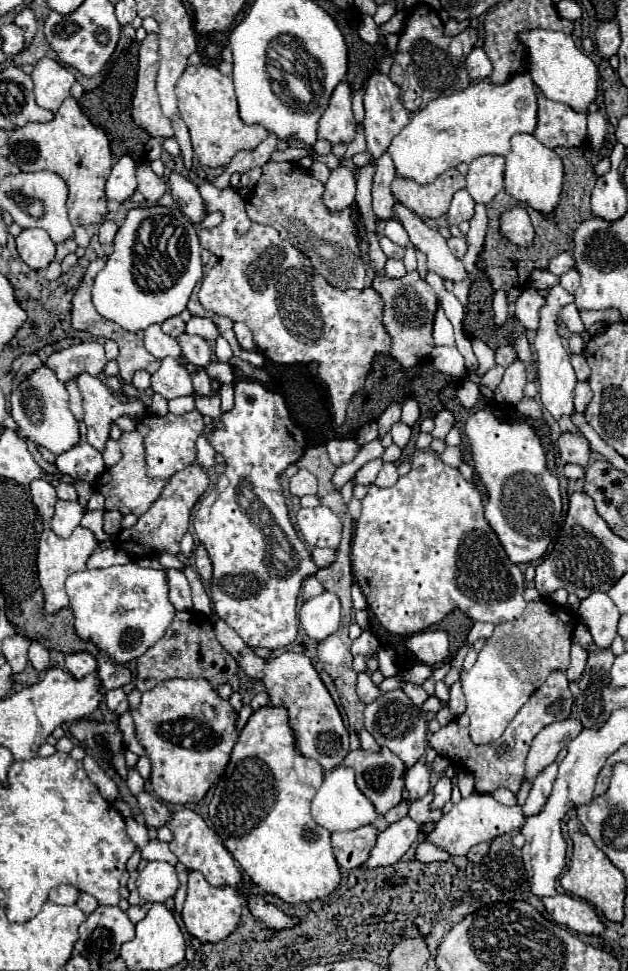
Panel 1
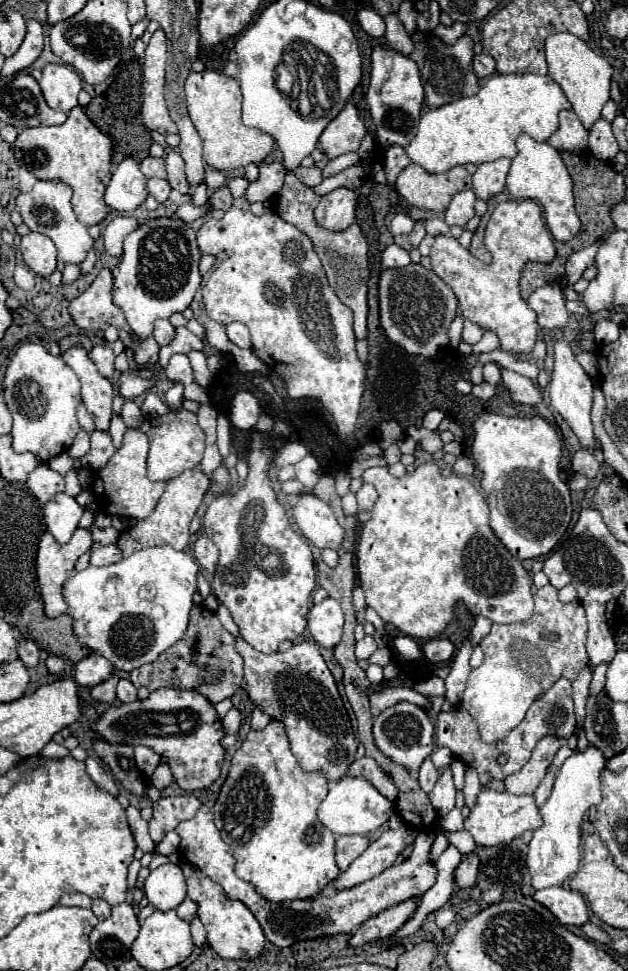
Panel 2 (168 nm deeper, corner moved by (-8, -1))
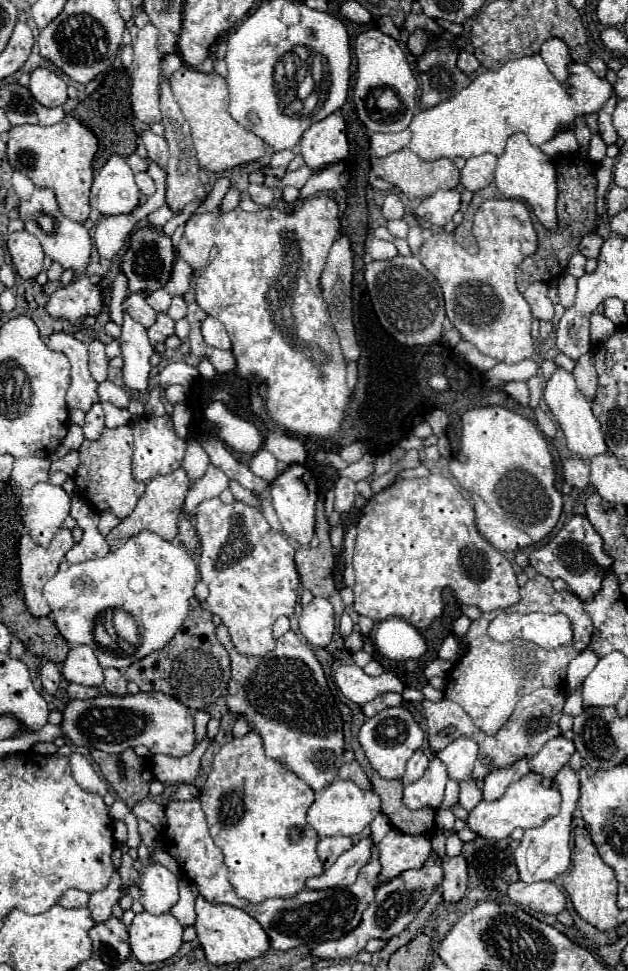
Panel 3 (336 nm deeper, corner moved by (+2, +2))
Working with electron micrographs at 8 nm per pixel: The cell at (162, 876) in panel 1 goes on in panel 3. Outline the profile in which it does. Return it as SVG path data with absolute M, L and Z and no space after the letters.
M151 864L141 876L141 904L151 914L165 914L175 906L179 892L177 892L177 876L161 866Z

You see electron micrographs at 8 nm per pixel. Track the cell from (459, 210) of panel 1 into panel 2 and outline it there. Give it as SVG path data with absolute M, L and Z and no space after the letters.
M471 189L457 193L451 199L449 207L445 209L445 223L447 225L461 225L463 227L475 215L473 203L475 203L475 193Z

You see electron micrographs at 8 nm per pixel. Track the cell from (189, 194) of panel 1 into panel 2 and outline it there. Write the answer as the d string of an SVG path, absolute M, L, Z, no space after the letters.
M175 149L167 151L165 165L167 165L167 181L169 181L169 185L187 195L189 193L189 183L185 179L185 163L183 163L179 151L175 151Z

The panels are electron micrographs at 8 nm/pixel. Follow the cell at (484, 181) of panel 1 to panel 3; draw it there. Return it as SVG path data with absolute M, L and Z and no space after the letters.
M481 154L475 158L469 158L465 168L461 170L461 184L463 188L477 192L493 182L493 170L497 164L495 154Z

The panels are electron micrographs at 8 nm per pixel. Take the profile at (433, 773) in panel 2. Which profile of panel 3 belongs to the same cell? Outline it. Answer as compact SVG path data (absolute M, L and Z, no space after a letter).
M417 750L411 758L409 758L409 762L407 762L407 772L405 772L405 780L407 782L413 782L413 780L419 780L423 774L425 774L425 768L427 768L427 764L429 764L429 758L421 752L421 750Z

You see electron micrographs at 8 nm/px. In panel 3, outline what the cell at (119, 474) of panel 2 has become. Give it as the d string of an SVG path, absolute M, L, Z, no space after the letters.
M129 426L105 428L101 438L91 442L83 440L79 448L81 464L75 472L75 486L83 500L93 504L99 512L111 512L117 518L125 518L133 512L139 498L145 492L145 484L137 482L131 474L131 454L133 454L133 432Z

